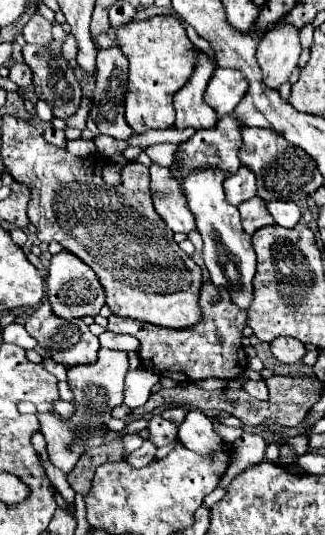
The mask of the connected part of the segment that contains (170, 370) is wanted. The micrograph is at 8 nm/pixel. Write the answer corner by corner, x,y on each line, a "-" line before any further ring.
206,280
200,288
200,324
192,324
192,328
160,328
148,322
110,316
108,330
116,334
130,334
140,340
140,362
142,368
172,378
174,382
194,382
204,378
222,378
234,380
248,368
248,358
242,348
242,330
246,326
246,310
240,310
226,288
214,288
210,280

